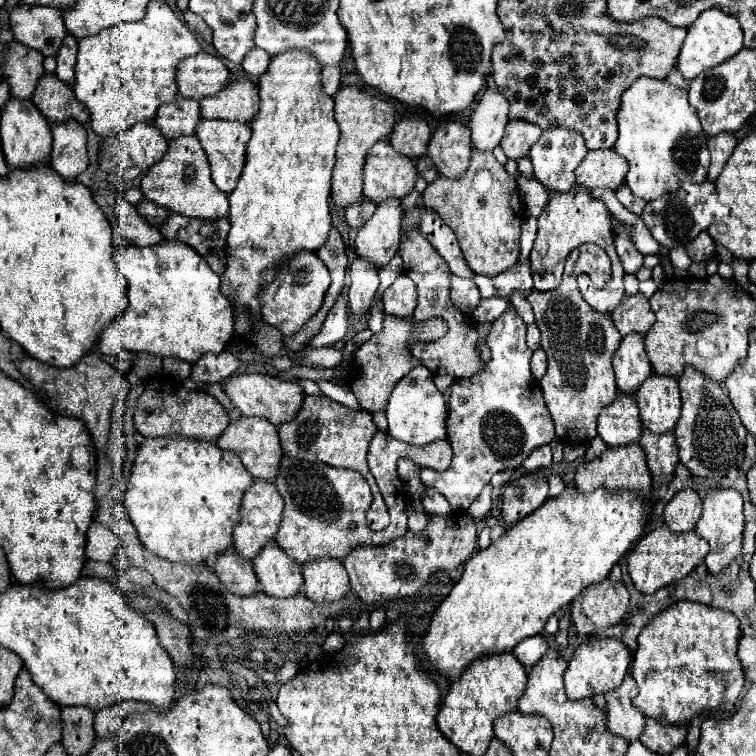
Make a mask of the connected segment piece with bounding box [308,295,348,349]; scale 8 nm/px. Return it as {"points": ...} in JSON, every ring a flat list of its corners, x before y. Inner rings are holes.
{"points":[[340,295,336,305,330,309,320,333,310,339,308,347,310,349,322,349,322,347,334,345,336,341,340,341,346,335,346,327,348,327,348,305]]}

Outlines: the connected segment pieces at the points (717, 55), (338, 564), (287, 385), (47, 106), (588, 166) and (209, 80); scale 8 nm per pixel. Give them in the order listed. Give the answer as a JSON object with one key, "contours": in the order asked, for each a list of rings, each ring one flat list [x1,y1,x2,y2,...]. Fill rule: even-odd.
{"contours":[[[710,9,704,11,688,29,686,29,686,41,680,49,676,69,684,75,686,81,698,77,702,71,726,61,728,57,736,55,744,47,742,43,742,29,736,17,722,13,720,9]],[[322,557,316,561,308,561,306,565,302,565,302,577,302,593,316,603,342,599,350,589,348,573,340,559]],[[242,373,242,375,232,375,226,381,222,381,222,387,230,401,240,409,244,417,266,417,272,421,272,425,280,425,284,421,292,421,296,413,300,411,304,391,296,381,282,381,278,377,268,377,268,375,258,375,258,373]],[[46,73,32,95,34,105,40,109,40,113,52,121,64,121,64,119,76,119,80,123,86,123,90,117,90,111,74,97,74,91,68,83,60,81,54,73]],[[614,149,588,151,576,169,576,183,588,189,618,189,628,173,628,163]],[[198,51,178,63,176,85,180,95,188,99,202,99,214,95,230,81,228,69,218,55,208,51]]]}

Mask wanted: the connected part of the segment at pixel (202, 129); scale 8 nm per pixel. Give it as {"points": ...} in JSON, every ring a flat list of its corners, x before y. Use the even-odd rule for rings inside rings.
{"points":[[202,119,196,127,196,137,200,139,210,161,214,185,224,193,232,193,232,189,236,187,236,181,244,167,244,153,246,153,246,143,250,141,250,133,252,133,250,125,226,119]]}

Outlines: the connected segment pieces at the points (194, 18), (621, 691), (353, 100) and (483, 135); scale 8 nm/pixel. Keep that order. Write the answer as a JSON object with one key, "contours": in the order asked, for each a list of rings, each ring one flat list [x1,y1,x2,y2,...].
{"contours":[[[186,9,186,11,184,11,184,19,186,19,186,23,188,23,194,31,198,31,198,33,202,35,202,39,204,39,206,43,212,41,212,31,210,31,210,27,204,23,202,17,198,17,196,13,192,13,190,9]],[[628,673,620,687,606,693,606,725,614,735,624,737,626,741,638,739,644,729,644,715,632,705,636,689,638,685,632,673]],[[356,85,340,87,334,95,334,113,336,121,340,125,340,141,336,149,336,167,332,177,332,199,338,207,346,207,350,203,356,203,362,199,362,167,364,159,370,153,370,147,388,137,394,123,396,123,396,111,386,99,378,99]],[[492,85,486,87,482,93,476,109,470,115,470,131,472,131,472,145,480,151,492,151,508,123,508,99,494,89]]]}

